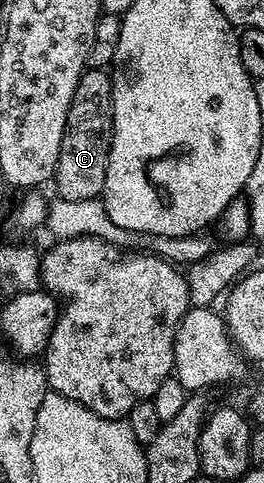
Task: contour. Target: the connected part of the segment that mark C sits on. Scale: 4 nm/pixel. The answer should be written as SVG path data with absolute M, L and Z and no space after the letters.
M87 67L72 98L56 173L57 195L63 200L96 199L105 193L110 147L114 137L114 81L111 73Z

